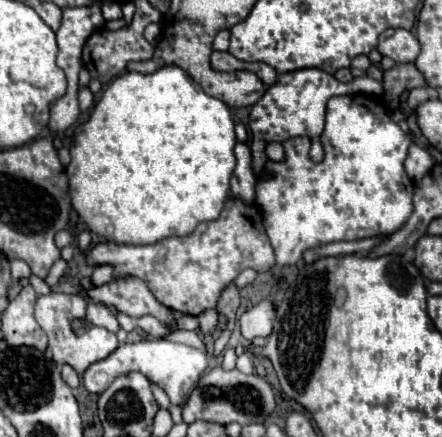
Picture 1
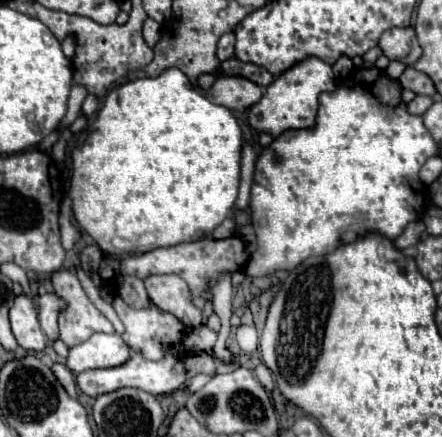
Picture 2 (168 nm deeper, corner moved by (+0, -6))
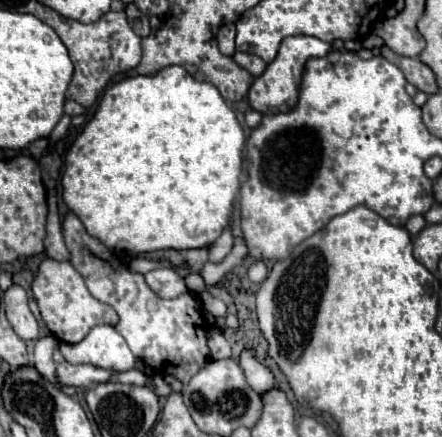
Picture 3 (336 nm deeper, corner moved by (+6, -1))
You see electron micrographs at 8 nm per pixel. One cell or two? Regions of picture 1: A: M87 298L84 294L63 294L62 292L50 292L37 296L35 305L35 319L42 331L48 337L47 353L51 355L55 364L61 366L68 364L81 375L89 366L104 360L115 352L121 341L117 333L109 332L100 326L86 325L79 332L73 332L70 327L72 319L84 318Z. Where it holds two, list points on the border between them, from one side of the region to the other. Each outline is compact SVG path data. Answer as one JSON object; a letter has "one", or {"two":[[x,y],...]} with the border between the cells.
{"A":"one"}

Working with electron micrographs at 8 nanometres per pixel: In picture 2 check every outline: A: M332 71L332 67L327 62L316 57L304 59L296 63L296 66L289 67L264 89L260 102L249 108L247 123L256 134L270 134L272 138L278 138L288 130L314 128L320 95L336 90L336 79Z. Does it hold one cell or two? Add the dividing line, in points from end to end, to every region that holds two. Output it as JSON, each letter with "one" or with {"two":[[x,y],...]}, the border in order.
{"A":"one"}

